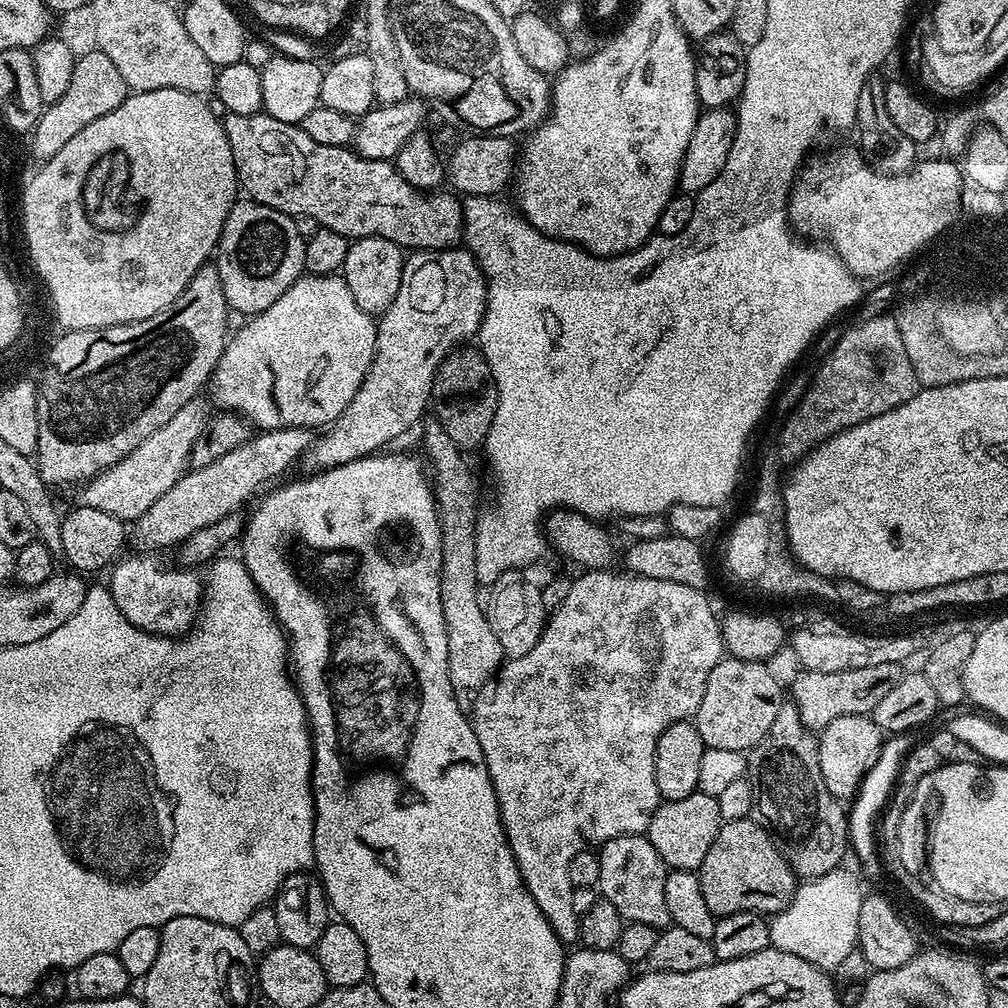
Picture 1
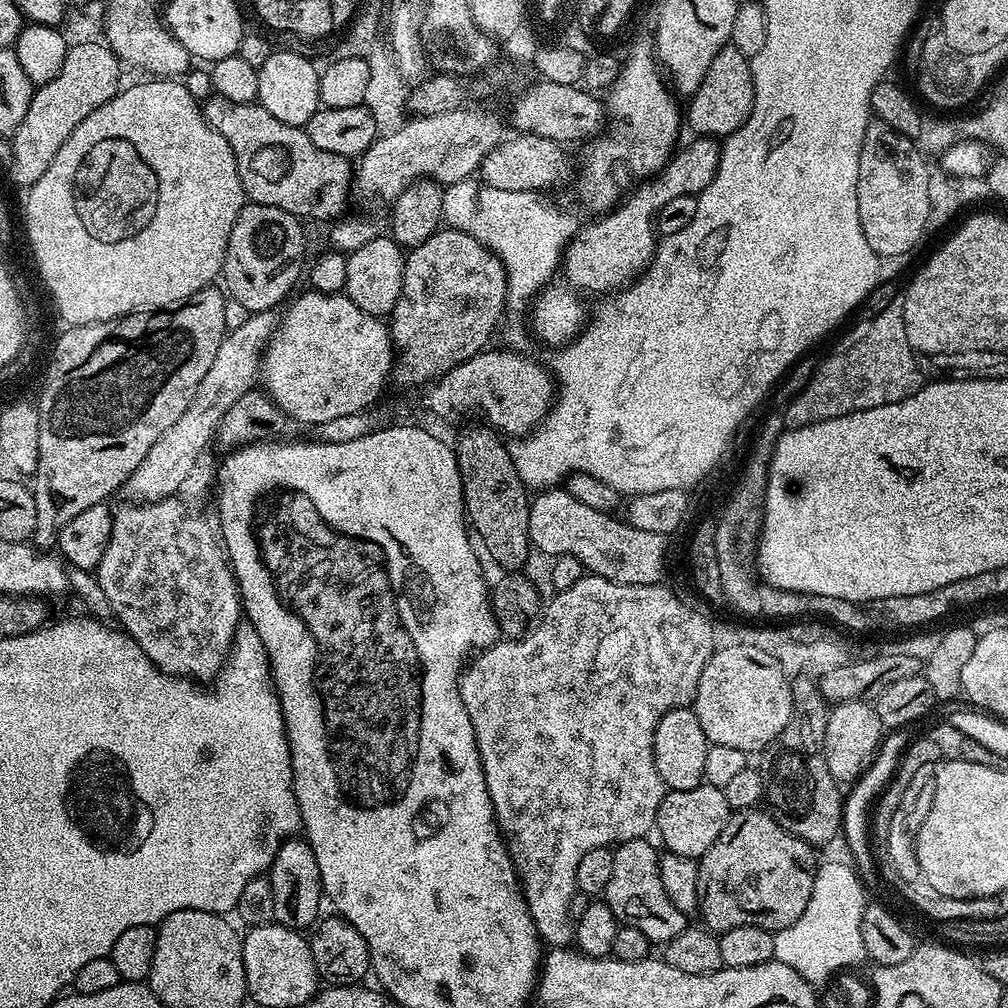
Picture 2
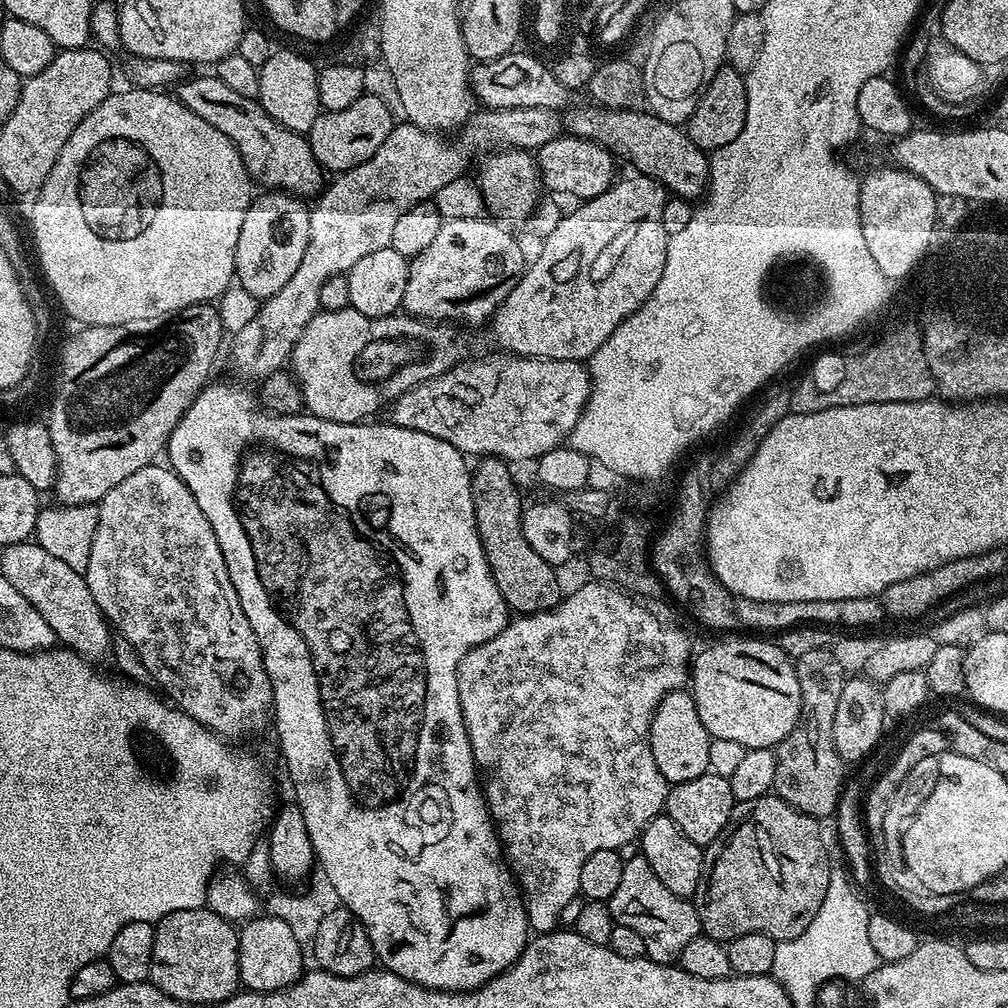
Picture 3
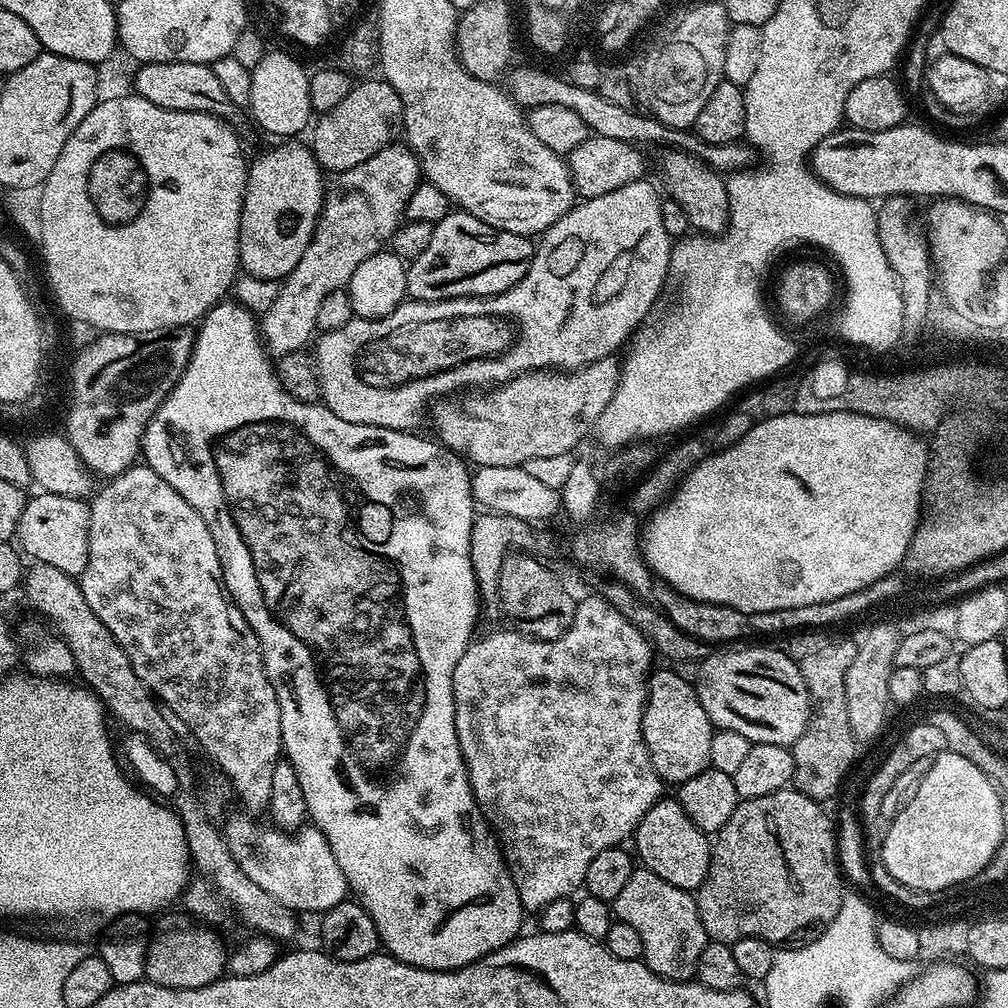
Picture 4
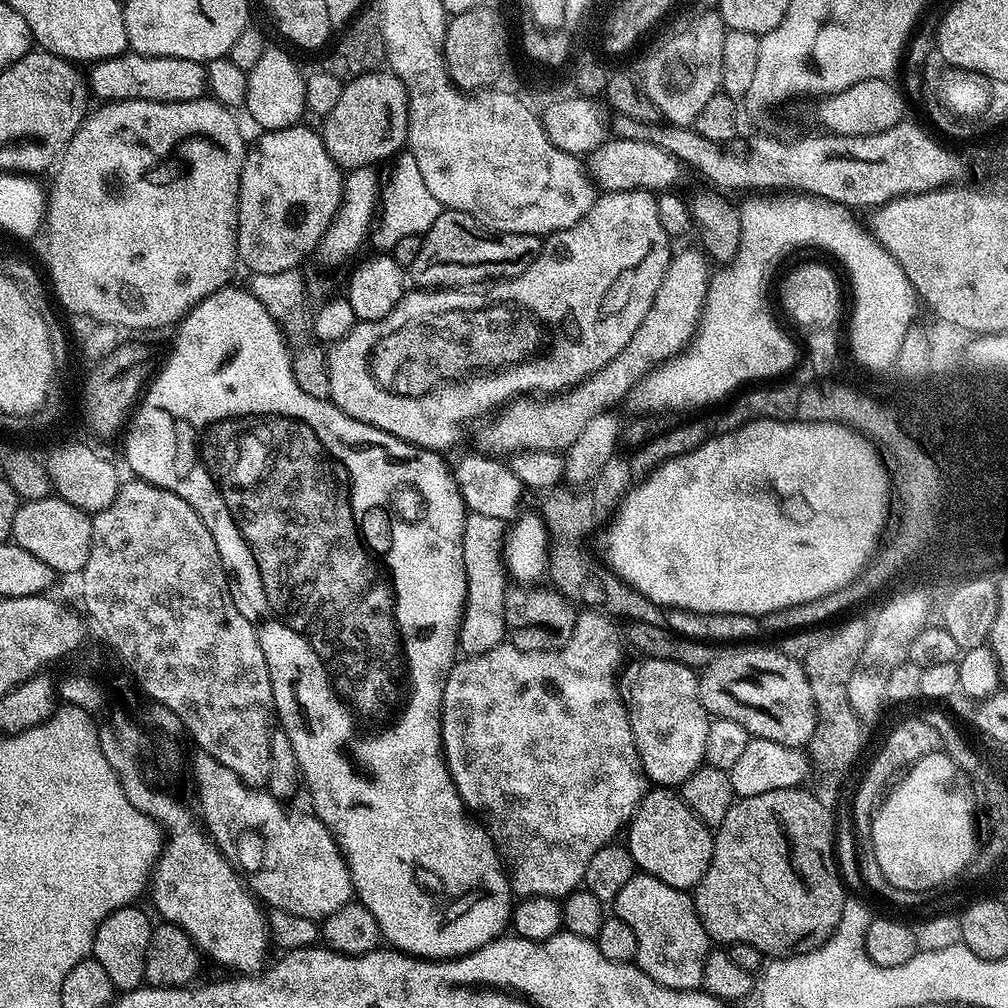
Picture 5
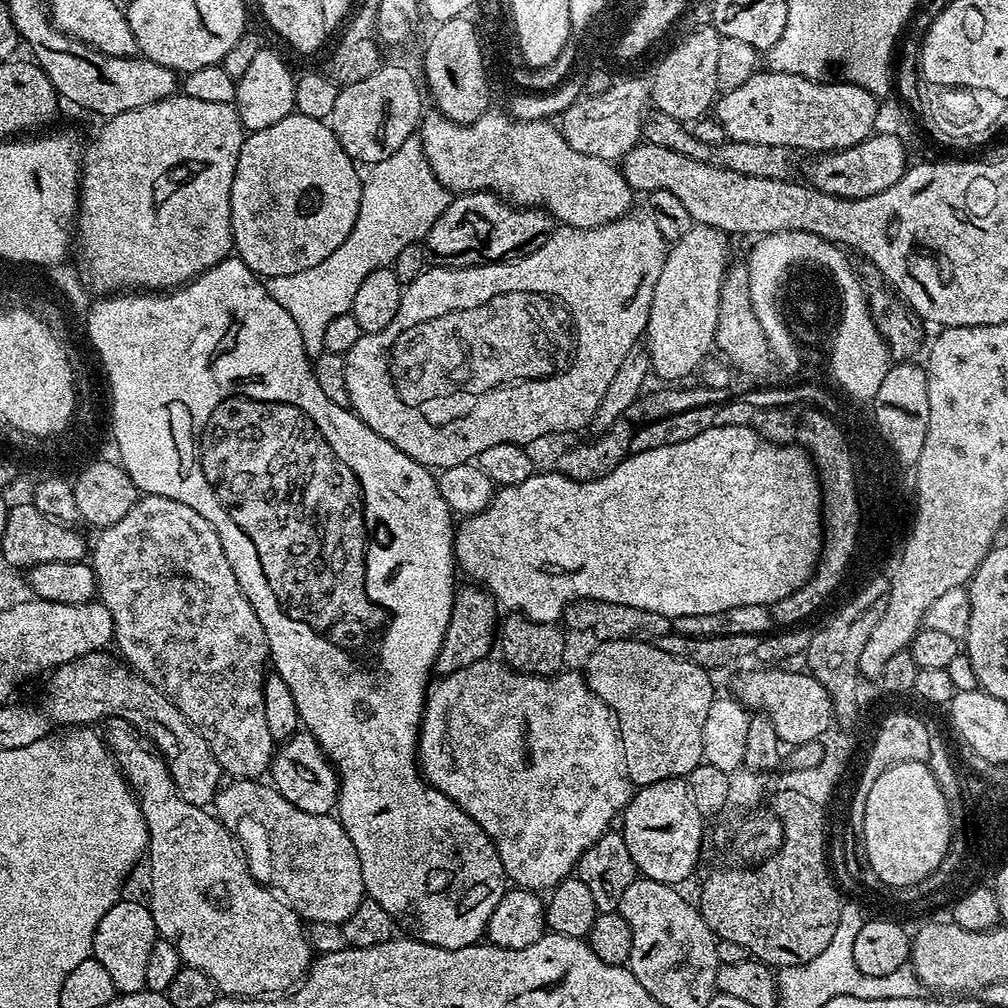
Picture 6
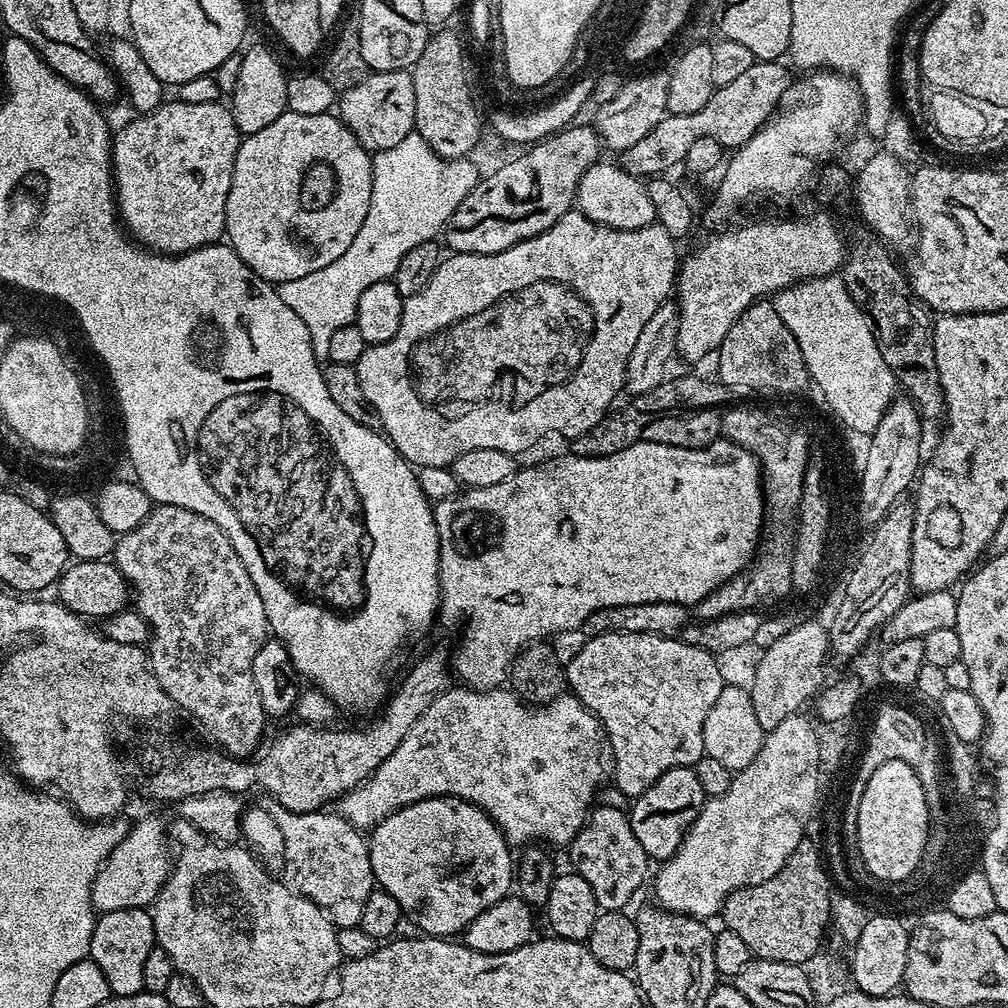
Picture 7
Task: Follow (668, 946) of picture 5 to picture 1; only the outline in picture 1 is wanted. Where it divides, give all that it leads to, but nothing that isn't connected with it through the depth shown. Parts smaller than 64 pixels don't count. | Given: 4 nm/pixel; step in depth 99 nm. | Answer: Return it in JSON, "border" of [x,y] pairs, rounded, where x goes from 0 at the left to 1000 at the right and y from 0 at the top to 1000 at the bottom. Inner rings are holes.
{"border":[[[642,828],[605,831],[594,838],[593,844],[597,855],[594,888],[603,893],[620,914],[637,915],[652,923],[664,920],[667,917],[667,908],[661,899],[661,871],[664,862],[657,855],[653,843],[649,843]]]}

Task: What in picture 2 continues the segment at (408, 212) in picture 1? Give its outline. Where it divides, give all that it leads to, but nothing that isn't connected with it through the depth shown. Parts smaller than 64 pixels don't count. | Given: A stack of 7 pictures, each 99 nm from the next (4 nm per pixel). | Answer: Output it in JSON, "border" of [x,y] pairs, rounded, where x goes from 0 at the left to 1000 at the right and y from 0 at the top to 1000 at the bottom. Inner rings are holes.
{"border":[[[213,93],[207,96],[207,99],[201,100],[200,103],[202,120],[209,127],[214,127],[216,133],[224,137],[224,141],[228,141],[228,149],[232,149],[232,161],[236,165],[236,177],[242,186],[243,195],[249,201],[272,204],[276,208],[301,216],[303,219],[325,218],[324,220],[329,220],[346,209],[345,193],[348,195],[351,190],[351,163],[346,156],[315,149],[315,145],[308,141],[301,127],[293,127],[284,121],[276,121],[276,117],[272,117],[272,113],[268,113],[268,109],[264,109],[256,101],[253,103],[232,101],[228,97],[220,97]]]}

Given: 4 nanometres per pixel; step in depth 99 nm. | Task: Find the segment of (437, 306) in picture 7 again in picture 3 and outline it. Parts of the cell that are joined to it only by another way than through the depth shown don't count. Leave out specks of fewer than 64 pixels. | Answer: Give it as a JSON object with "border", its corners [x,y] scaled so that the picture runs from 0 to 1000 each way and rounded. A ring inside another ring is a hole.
{"border":[[[626,173],[618,179],[612,178],[607,186],[601,188],[597,192],[593,192],[588,198],[580,198],[572,201],[571,207],[567,211],[557,213],[556,219],[552,221],[551,226],[543,231],[544,242],[540,242],[536,246],[536,258],[527,259],[526,264],[520,267],[520,276],[511,290],[507,290],[502,298],[496,302],[496,307],[492,309],[491,316],[487,318],[486,325],[492,328],[492,337],[497,341],[501,350],[510,353],[547,353],[549,355],[572,355],[579,359],[583,354],[591,349],[593,343],[597,343],[601,339],[601,335],[605,335],[605,331],[609,331],[615,327],[616,321],[621,315],[625,315],[625,312],[629,312],[639,304],[645,296],[645,292],[649,292],[649,288],[655,283],[657,276],[657,268],[663,266],[663,229],[661,224],[657,224],[657,208],[661,204],[661,200],[665,197],[664,191],[659,184],[651,179],[646,179],[643,175],[634,173]],[[348,304],[339,308],[331,308],[330,310],[316,309],[312,315],[308,315],[308,323],[304,323],[304,327],[300,331],[300,335],[296,335],[296,339],[290,348],[288,358],[288,368],[294,374],[294,378],[298,381],[298,386],[302,388],[302,405],[307,410],[320,417],[327,419],[335,419],[336,421],[355,421],[364,418],[373,408],[380,406],[382,403],[395,396],[399,391],[403,391],[403,387],[407,387],[411,382],[419,377],[426,377],[432,373],[438,373],[440,369],[445,369],[447,365],[452,364],[465,352],[464,337],[455,329],[457,326],[448,319],[430,319],[420,316],[416,313],[406,313],[404,312],[390,312],[380,313],[379,315],[367,315],[363,312],[359,312],[355,308],[351,308]]]}

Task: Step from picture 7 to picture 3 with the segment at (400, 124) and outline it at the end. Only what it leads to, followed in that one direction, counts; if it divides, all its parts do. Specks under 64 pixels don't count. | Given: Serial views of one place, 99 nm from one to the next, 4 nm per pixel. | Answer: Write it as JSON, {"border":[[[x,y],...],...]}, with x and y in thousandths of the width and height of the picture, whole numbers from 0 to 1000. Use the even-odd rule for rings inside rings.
{"border":[[[362,93],[355,97],[355,101],[347,101],[343,109],[318,110],[312,125],[308,125],[304,138],[318,167],[329,173],[336,173],[346,171],[351,165],[359,165],[359,161],[368,157],[375,150],[375,145],[383,141],[390,126],[391,118],[389,119],[384,101],[377,95]]]}

